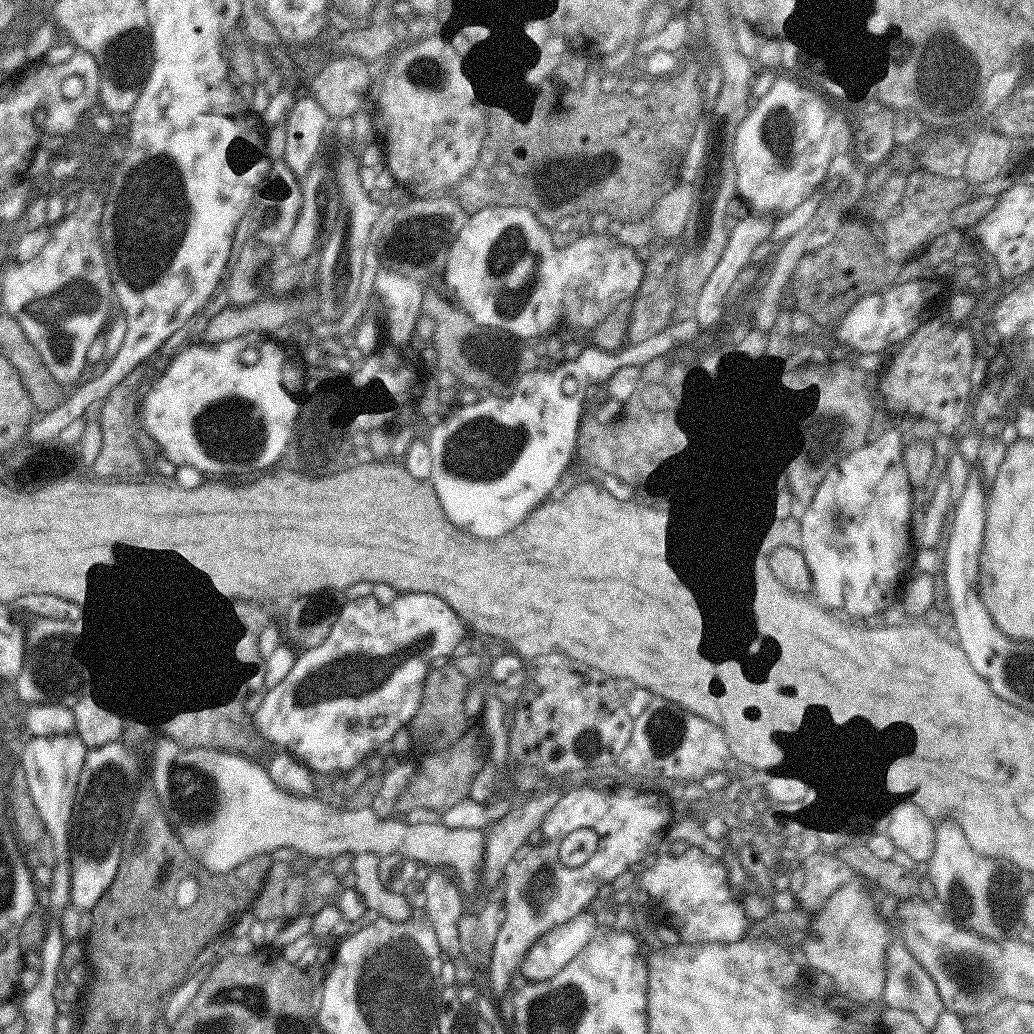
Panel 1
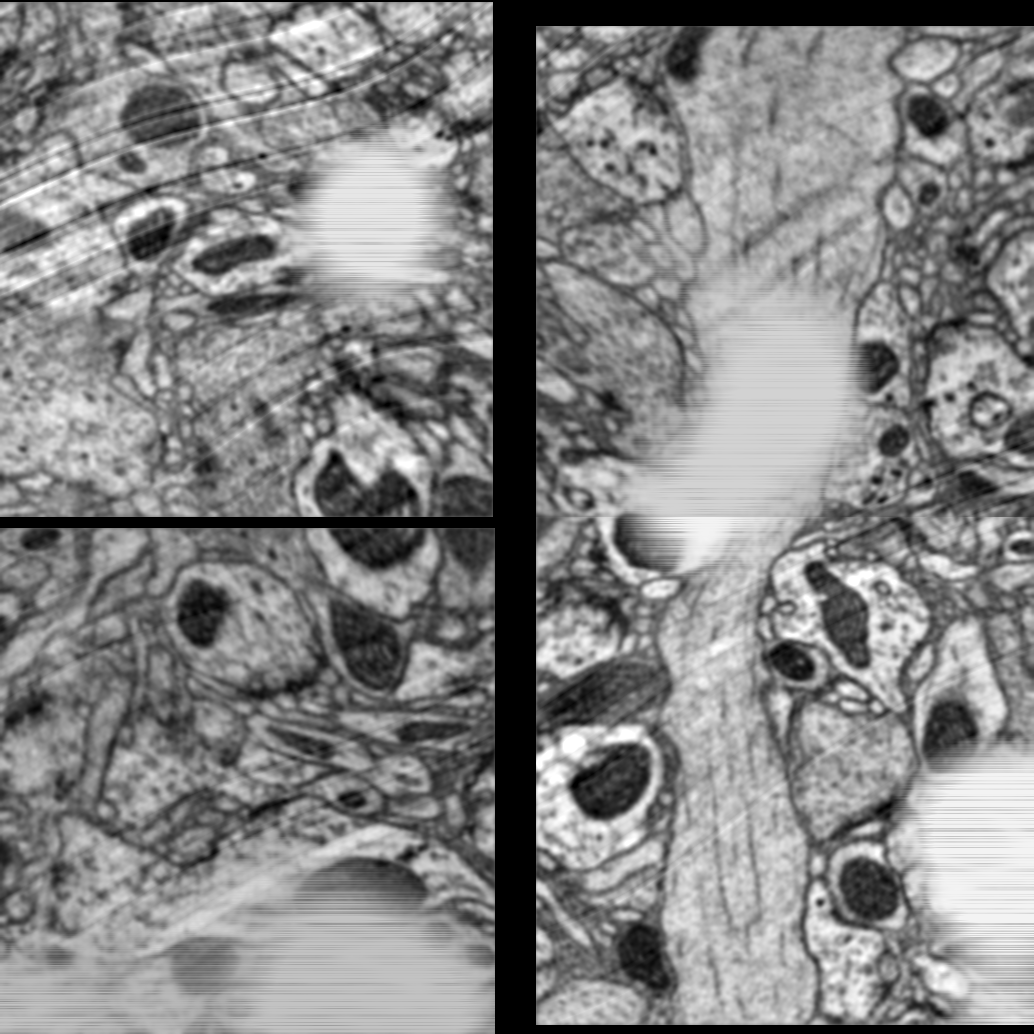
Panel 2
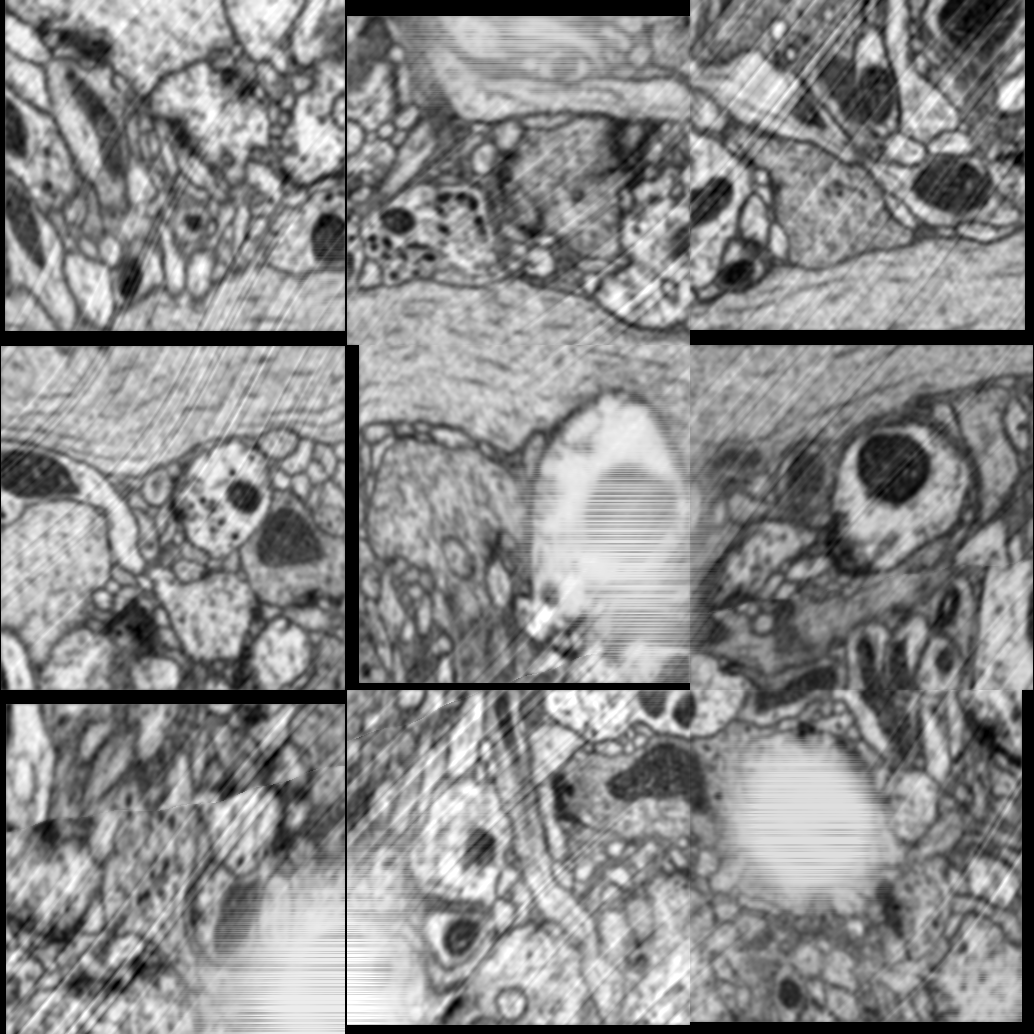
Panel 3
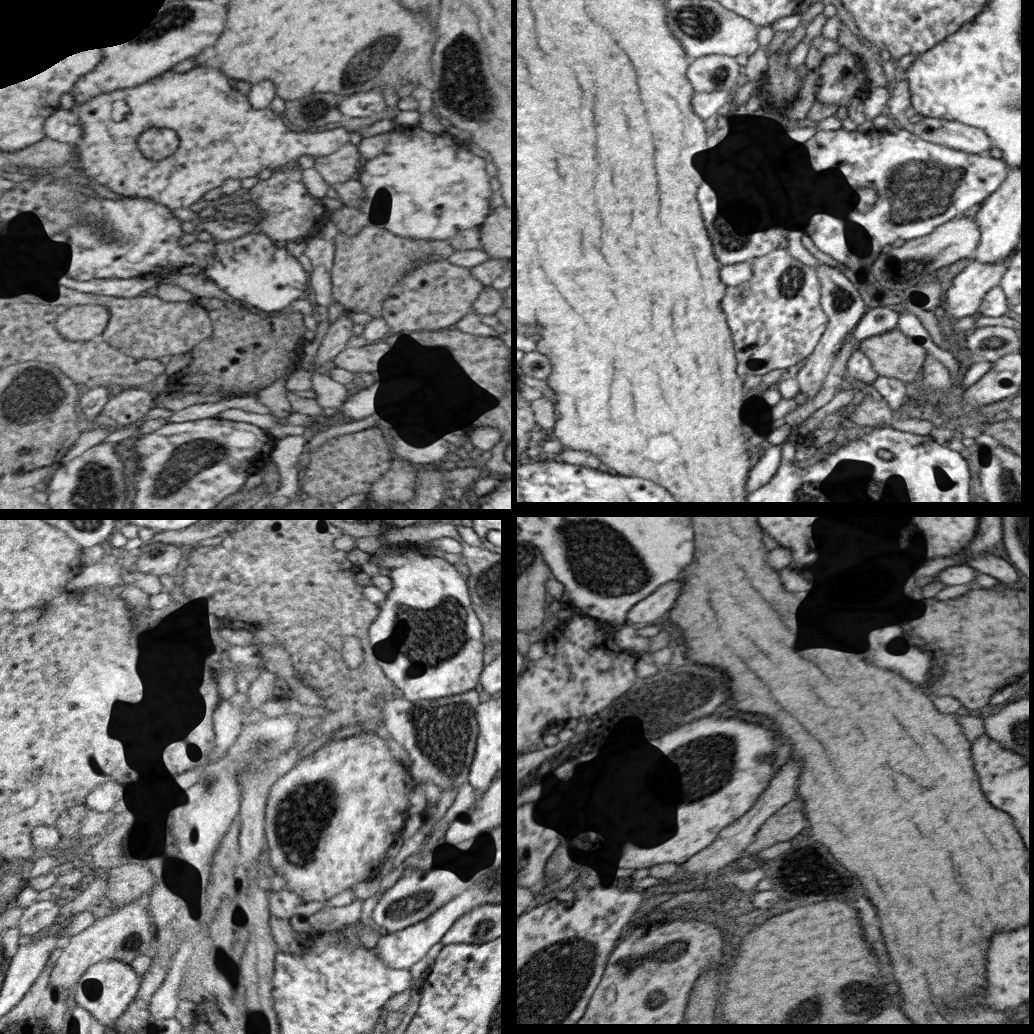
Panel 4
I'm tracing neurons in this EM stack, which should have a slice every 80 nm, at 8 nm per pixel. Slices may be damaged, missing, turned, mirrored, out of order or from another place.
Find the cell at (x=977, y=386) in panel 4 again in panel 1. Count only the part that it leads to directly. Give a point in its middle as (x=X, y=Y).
(x=394, y=907)

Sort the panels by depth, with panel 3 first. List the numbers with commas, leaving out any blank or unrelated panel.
3, 1, 2, 4

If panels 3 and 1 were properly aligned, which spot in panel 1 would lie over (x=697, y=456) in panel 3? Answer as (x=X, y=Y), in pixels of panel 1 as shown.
(x=409, y=482)

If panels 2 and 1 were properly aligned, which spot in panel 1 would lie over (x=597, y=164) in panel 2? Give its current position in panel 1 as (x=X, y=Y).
(x=839, y=484)

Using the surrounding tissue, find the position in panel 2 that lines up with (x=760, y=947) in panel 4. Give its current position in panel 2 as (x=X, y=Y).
(x=575, y=997)

